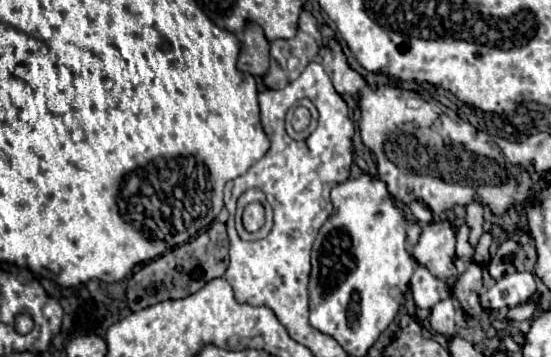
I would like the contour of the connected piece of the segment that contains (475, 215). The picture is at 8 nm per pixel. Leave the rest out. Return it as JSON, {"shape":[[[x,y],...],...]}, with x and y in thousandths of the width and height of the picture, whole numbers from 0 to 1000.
{"shape":[[[860,560],[846,577],[846,627],[853,633],[853,683],[864,689],[878,627],[878,571],[871,560]]]}

